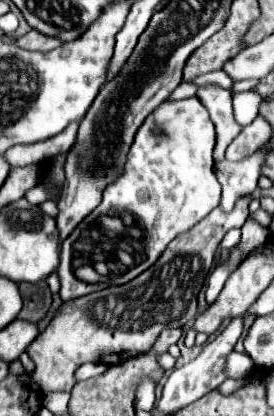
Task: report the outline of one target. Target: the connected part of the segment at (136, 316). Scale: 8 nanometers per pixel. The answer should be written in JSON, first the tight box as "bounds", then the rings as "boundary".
{"bounds":[28,196,252,392],"boundary":[[[242,196],[232,212],[216,206],[204,220],[194,224],[182,236],[176,236],[160,260],[124,286],[112,286],[66,302],[44,332],[28,346],[28,356],[36,364],[32,386],[42,392],[70,392],[76,384],[74,372],[84,362],[120,364],[126,358],[144,354],[152,348],[164,328],[184,328],[198,314],[198,294],[214,264],[220,240],[232,228],[248,218],[252,196]]]}

